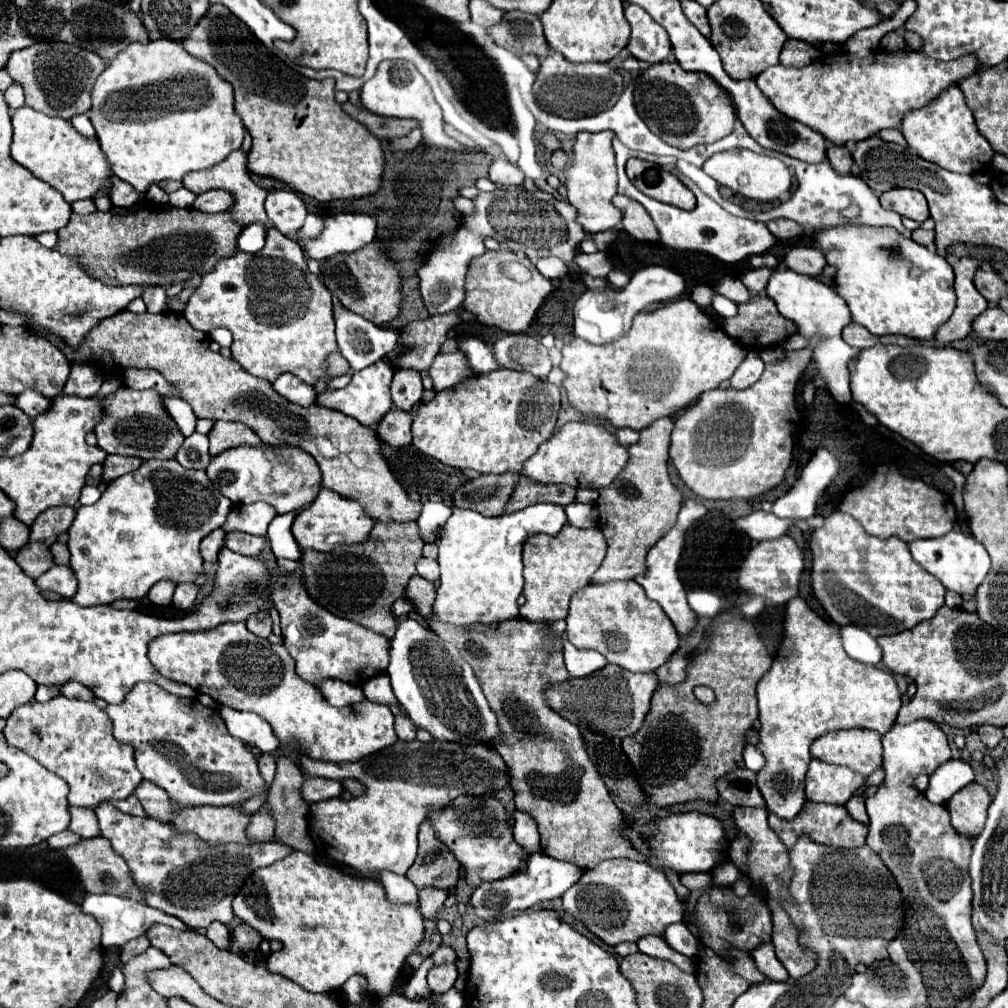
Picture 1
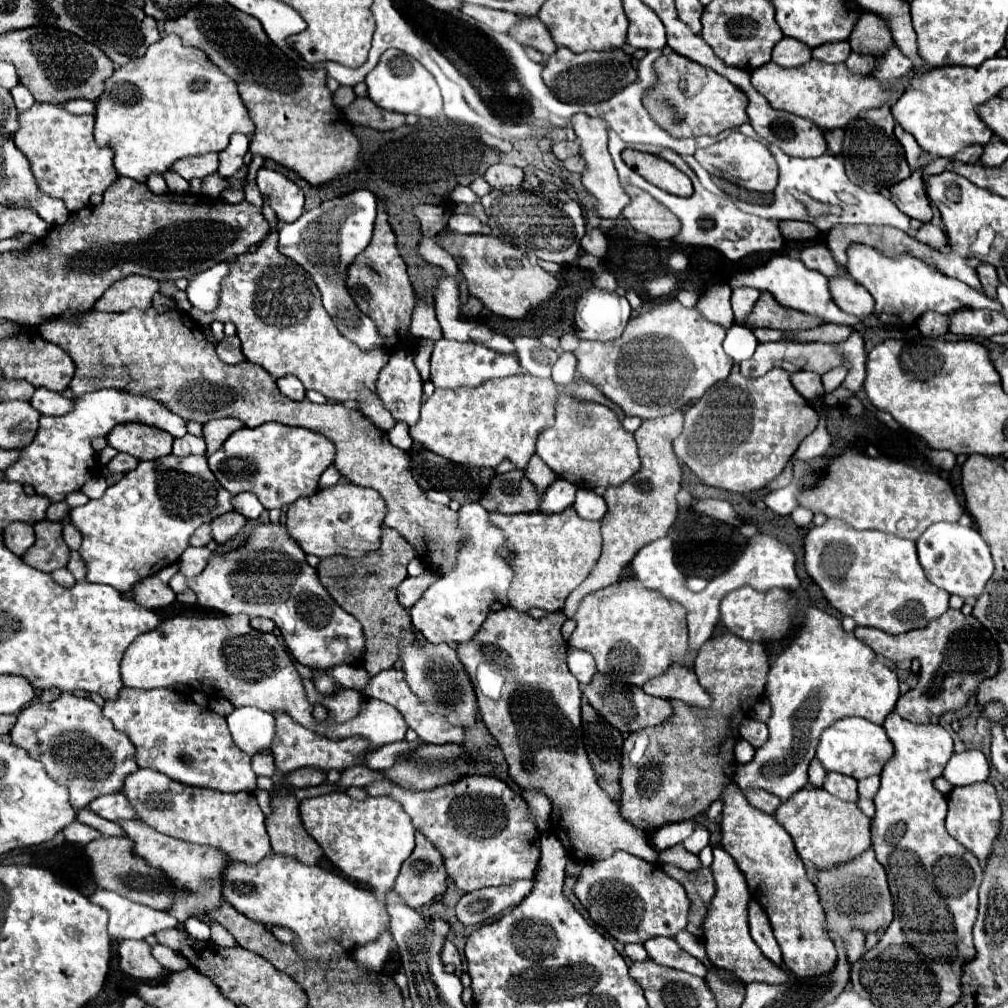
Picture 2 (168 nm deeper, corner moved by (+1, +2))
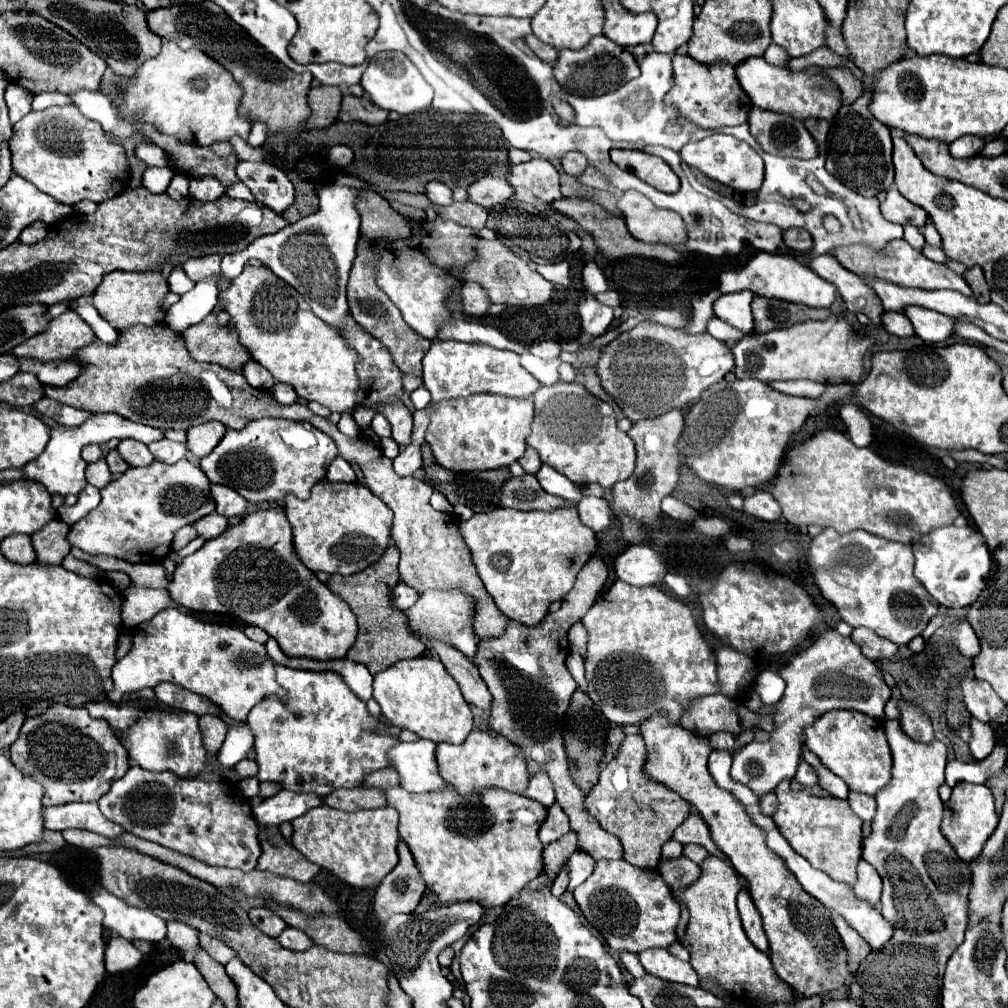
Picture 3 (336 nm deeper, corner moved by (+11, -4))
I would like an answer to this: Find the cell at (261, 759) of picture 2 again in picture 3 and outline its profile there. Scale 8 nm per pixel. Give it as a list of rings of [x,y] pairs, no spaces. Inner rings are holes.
[[[249,758],[241,760],[239,764],[235,764],[235,772],[239,774],[239,778],[249,778],[249,776],[257,776],[257,764]]]

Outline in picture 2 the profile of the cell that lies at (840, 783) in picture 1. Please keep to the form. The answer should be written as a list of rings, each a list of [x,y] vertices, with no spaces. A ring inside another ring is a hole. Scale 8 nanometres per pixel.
[[[813,760],[813,762],[809,764],[809,782],[811,782],[813,786],[821,788],[821,786],[823,786],[823,780],[825,780],[825,774],[827,774],[827,770],[821,766],[821,762]]]

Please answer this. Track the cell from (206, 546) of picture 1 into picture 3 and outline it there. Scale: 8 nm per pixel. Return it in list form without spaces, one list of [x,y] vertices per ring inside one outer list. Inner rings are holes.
[[[183,526],[183,528],[179,528],[177,530],[177,534],[175,534],[175,538],[173,538],[173,550],[177,552],[177,550],[181,550],[183,546],[187,546],[193,538],[197,538],[197,532],[195,532],[195,528],[193,526]]]

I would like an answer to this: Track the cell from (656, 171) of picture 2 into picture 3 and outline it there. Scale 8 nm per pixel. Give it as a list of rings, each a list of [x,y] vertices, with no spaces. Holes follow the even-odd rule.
[[[611,150],[611,160],[619,168],[631,170],[643,182],[651,184],[653,188],[659,188],[661,192],[671,194],[671,192],[679,190],[679,178],[657,156],[645,154],[641,150]]]

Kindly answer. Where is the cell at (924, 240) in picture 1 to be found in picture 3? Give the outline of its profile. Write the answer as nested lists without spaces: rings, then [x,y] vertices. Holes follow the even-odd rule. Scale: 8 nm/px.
[[[925,244],[925,246],[923,246],[923,256],[927,256],[927,258],[933,260],[933,262],[943,262],[943,260],[945,260],[943,248],[931,246],[931,244]]]

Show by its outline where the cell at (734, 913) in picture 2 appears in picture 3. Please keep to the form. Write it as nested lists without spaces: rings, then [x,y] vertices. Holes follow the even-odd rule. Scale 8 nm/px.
[[[707,856],[701,864],[701,878],[681,892],[681,900],[689,908],[689,926],[683,946],[691,954],[691,966],[699,978],[715,978],[733,998],[763,998],[763,1002],[791,1002],[793,990],[775,972],[767,954],[753,948],[743,932],[737,914],[737,894],[741,890],[737,872],[717,856]]]

